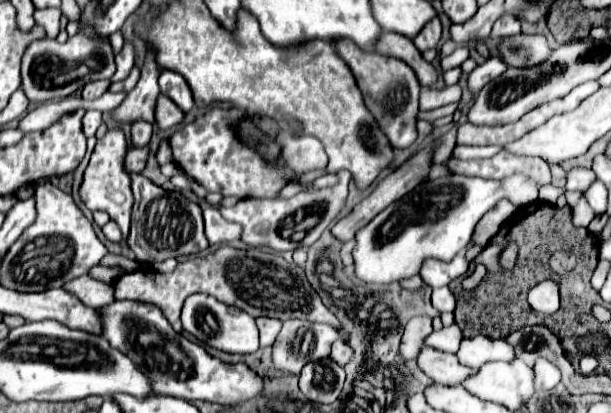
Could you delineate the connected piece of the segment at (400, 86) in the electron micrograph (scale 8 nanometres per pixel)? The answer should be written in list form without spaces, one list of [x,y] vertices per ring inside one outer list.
[[[342,40],[342,44],[334,44],[338,56],[348,64],[352,70],[356,84],[364,96],[364,104],[368,112],[376,118],[386,138],[396,148],[408,148],[416,140],[416,114],[418,114],[418,94],[420,84],[414,76],[414,70],[404,64],[402,60],[394,60],[390,56],[382,56],[378,52],[362,52],[350,40]]]

